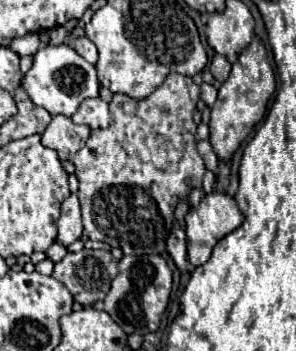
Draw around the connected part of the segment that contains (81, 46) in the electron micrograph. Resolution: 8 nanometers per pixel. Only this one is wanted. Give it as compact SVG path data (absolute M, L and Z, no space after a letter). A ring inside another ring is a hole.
M87 36L77 38L77 40L73 42L73 48L75 48L75 52L77 52L79 56L83 56L87 62L91 62L91 64L97 62L97 48L95 48L95 44L93 44Z

